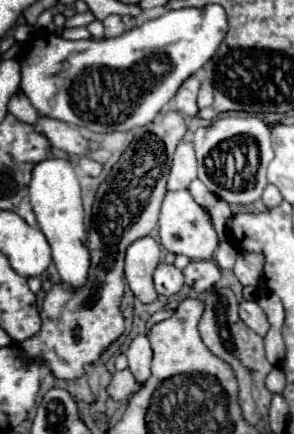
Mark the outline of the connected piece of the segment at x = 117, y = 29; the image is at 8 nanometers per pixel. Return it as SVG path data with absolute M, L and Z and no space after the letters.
M109 16L109 18L105 18L103 26L105 26L105 38L115 38L115 36L123 34L121 16Z

